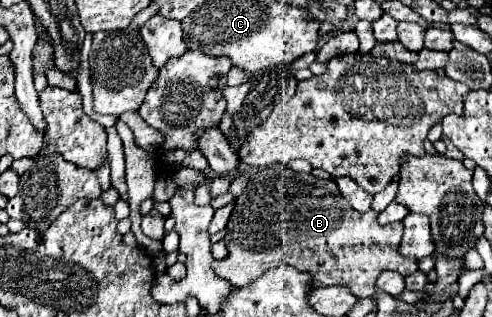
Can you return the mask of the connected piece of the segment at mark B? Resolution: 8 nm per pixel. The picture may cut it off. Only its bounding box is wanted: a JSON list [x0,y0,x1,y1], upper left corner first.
[212,166,418,298]

